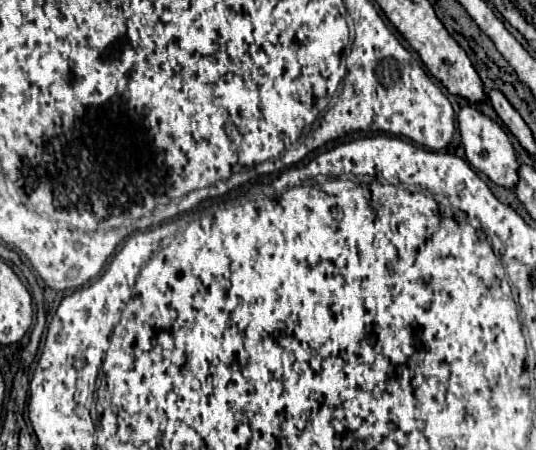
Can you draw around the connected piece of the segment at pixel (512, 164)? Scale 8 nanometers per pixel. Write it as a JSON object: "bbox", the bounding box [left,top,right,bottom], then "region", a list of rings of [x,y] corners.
{"bbox":[457,105,519,189],"region":[[[471,105],[461,107],[461,111],[457,115],[457,123],[459,123],[459,133],[461,133],[461,143],[465,147],[465,157],[471,163],[471,167],[485,173],[493,183],[513,189],[517,183],[519,163],[515,159],[513,145],[511,145],[507,133],[501,129],[501,125],[497,121],[493,121],[491,117],[483,115],[479,109],[473,109]]]}

